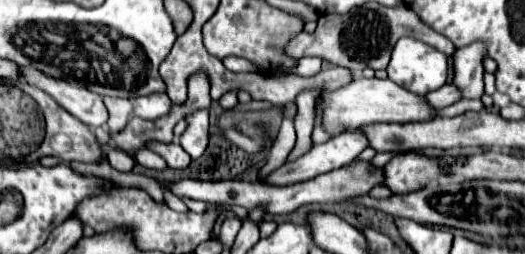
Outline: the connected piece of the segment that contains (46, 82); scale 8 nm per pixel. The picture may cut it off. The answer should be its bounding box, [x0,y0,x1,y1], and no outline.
[19,67,109,127]

